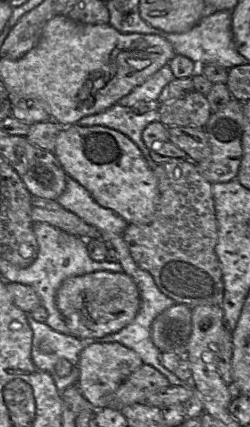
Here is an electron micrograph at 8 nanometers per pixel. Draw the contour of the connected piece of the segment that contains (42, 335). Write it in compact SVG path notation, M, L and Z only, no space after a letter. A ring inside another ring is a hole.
M30 313L27 322L32 330L31 359L34 365L50 374L58 392L61 393L69 386L77 386L79 378L79 354L95 339L78 339L70 334L63 334L50 328L45 322L34 320ZM58 359L67 359L72 364L72 371L66 377L56 375L54 365Z

